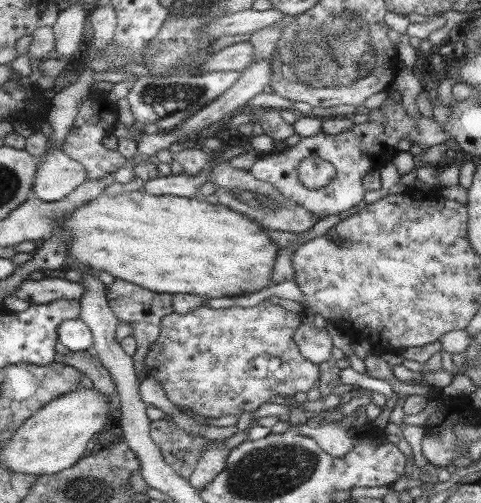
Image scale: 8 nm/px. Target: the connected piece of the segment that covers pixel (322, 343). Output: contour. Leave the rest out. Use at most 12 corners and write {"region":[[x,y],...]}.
{"region":[[301,323],[293,335],[308,361],[331,359],[334,345],[326,329]]}

